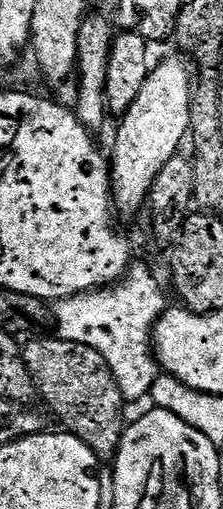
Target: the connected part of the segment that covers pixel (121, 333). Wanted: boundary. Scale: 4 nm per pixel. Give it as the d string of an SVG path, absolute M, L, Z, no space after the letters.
M135 263L129 267L129 274L124 280L106 289L92 289L89 292L80 292L78 295L68 296L66 299L53 303L54 332L57 339L78 342L98 350L107 360L111 372L118 382L119 389L125 401L132 403L145 398L151 393L152 386L160 375L160 367L154 355L154 331L157 321L164 315L168 302L160 288L159 282L149 273L144 264Z

